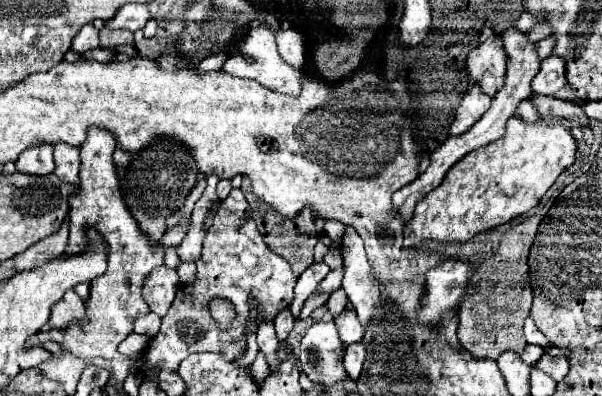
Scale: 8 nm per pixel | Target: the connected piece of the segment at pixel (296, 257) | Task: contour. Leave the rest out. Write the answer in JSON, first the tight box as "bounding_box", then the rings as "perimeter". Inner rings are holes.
{"bounding_box":[241,178,319,278],"perimeter":[[[243,178],[241,190],[243,190],[243,194],[245,194],[245,198],[247,198],[249,206],[251,206],[251,216],[253,216],[253,220],[255,220],[255,224],[257,224],[257,230],[263,234],[265,244],[267,244],[275,254],[279,254],[283,260],[287,260],[287,262],[291,264],[291,270],[293,270],[295,278],[299,278],[299,276],[315,262],[315,260],[313,260],[313,248],[315,248],[315,244],[317,244],[317,240],[319,240],[319,234],[317,234],[317,226],[315,226],[315,222],[313,222],[311,212],[305,208],[295,220],[289,220],[289,218],[283,218],[281,214],[277,214],[275,210],[271,210],[263,200],[255,198],[255,194],[253,194],[253,190],[251,190],[249,178]]]}

